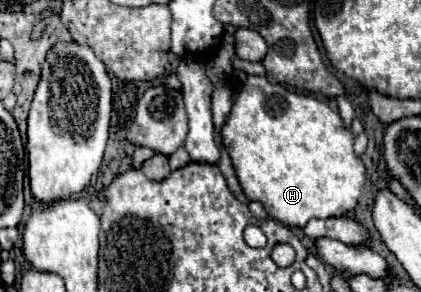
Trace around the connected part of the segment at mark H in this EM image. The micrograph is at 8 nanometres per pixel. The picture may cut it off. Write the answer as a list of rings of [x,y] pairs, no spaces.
[[[248,76],[220,134],[246,198],[262,202],[270,218],[286,226],[306,226],[312,218],[342,216],[356,208],[366,180],[366,168],[354,154],[352,132],[344,128],[340,114],[327,101],[290,92],[260,76]]]

